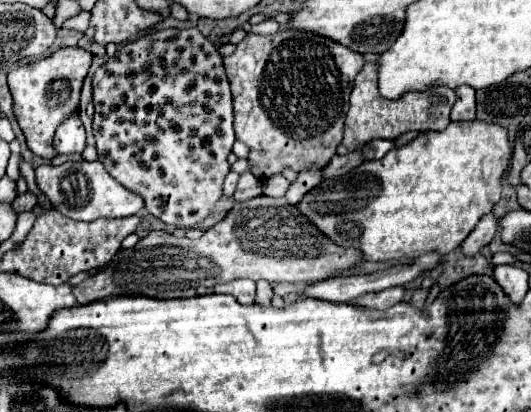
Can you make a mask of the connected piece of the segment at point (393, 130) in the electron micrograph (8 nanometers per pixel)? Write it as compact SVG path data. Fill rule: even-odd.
M367 62L365 68L357 74L355 86L351 92L351 108L345 118L345 138L337 148L337 154L349 154L353 150L359 150L367 142L375 138L395 140L399 134L405 134L409 130L443 130L449 120L449 110L455 102L455 92L447 86L431 86L423 92L409 92L399 100L385 100L377 90L377 64Z

